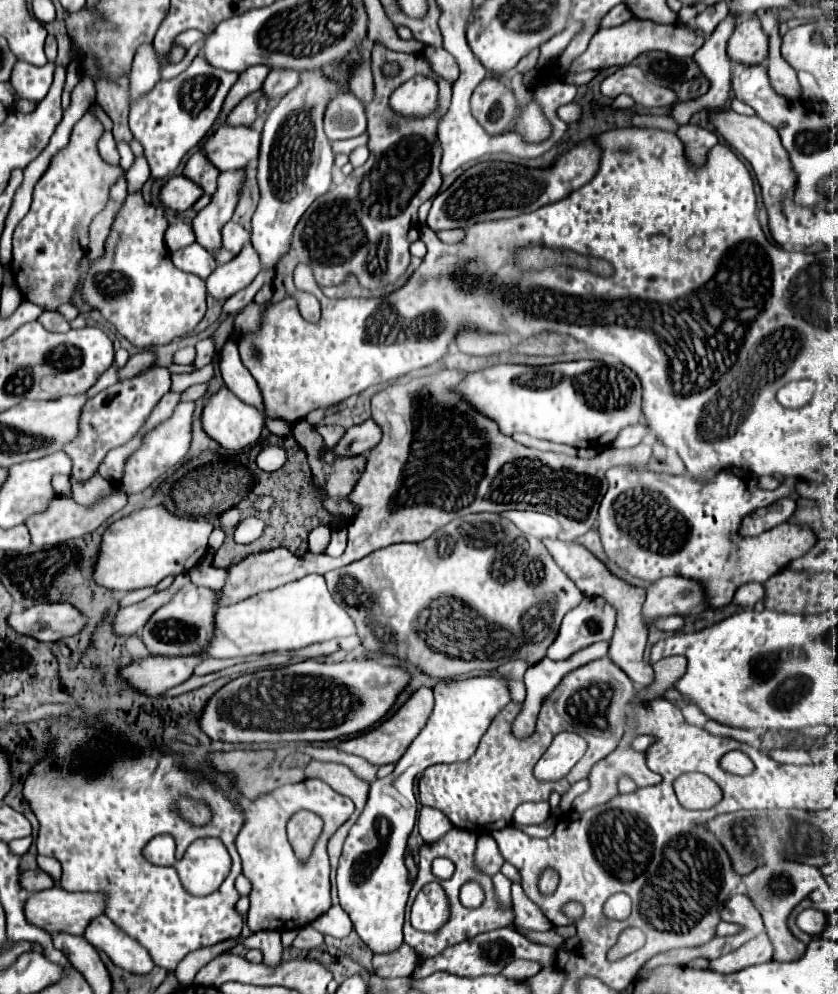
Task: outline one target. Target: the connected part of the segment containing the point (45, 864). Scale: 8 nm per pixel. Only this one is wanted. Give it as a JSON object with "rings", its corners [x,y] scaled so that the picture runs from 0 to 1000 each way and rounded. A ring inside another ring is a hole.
{"rings":[[[44,861],[44,867],[47,867],[47,873],[49,873],[51,877],[56,877],[66,887],[73,885],[73,869],[70,869],[66,863]]]}

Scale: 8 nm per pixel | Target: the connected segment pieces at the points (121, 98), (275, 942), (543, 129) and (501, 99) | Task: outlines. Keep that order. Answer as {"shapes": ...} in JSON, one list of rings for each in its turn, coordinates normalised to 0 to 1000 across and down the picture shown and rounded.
{"shapes":[[[[154,74],[144,82],[113,82],[116,87],[116,105],[135,121],[137,141],[156,143],[156,131],[152,127],[154,117]]],[[[311,936],[302,938],[297,944],[285,944],[283,950],[290,950],[292,954],[309,954],[314,958],[314,968],[319,972],[333,972],[335,970],[335,940],[331,936]]],[[[634,101],[624,109],[622,117],[617,119],[617,131],[624,133],[626,139],[638,139],[638,143],[646,143],[646,141],[650,141],[655,137],[658,127],[650,121],[650,117],[648,117],[648,113],[646,113],[646,109],[643,109],[643,105],[638,101]]],[[[581,76],[562,97],[562,113],[567,121],[584,133],[600,133],[603,125],[610,123],[615,111],[615,97],[593,78]]]]}

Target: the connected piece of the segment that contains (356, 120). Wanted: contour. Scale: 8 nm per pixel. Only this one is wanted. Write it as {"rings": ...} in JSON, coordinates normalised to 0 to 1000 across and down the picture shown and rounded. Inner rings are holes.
{"rings":[[[421,95],[397,99],[388,111],[388,135],[393,141],[409,141],[433,135],[438,129],[436,109]]]}

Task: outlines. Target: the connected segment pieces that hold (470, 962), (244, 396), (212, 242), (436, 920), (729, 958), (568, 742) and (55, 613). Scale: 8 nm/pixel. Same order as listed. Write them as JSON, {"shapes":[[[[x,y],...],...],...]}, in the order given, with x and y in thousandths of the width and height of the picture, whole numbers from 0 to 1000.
{"shapes":[[[[595,934],[595,936],[586,936],[586,938],[576,938],[569,940],[555,948],[548,948],[543,952],[531,954],[521,964],[512,964],[505,970],[500,970],[493,978],[493,984],[507,984],[521,976],[536,978],[536,980],[545,980],[545,982],[557,982],[557,984],[569,984],[569,982],[579,982],[579,980],[595,980],[607,968],[622,964],[622,966],[638,966],[643,968],[648,974],[650,972],[660,972],[662,964],[660,964],[662,956],[655,952],[643,952],[638,948],[631,948],[629,944],[624,944],[619,938],[615,936],[605,936],[605,934]]],[[[271,344],[264,350],[261,370],[264,370],[264,378],[266,378],[268,386],[273,388],[273,392],[280,398],[285,398],[290,404],[295,404],[300,408],[314,408],[307,384],[302,382],[297,372],[288,366],[288,360],[285,360],[285,354],[283,354],[283,346]]],[[[278,171],[278,173],[264,173],[264,179],[259,179],[259,191],[252,197],[252,203],[235,213],[230,219],[230,233],[235,243],[254,254],[264,247],[264,227],[276,221],[278,211],[288,199],[292,183],[292,171]]],[[[521,887],[507,889],[502,893],[490,911],[490,924],[493,934],[502,938],[519,938],[531,930],[531,926],[536,924],[536,907]]],[[[908,938],[901,944],[891,946],[891,950],[887,950],[877,958],[848,966],[846,974],[853,976],[853,978],[877,978],[877,976],[884,976],[884,974],[891,974],[891,972],[911,970],[920,964],[922,964],[920,946],[913,938]]],[[[669,736],[658,746],[658,753],[646,761],[638,771],[638,783],[672,783],[681,769],[686,769],[698,757],[698,744],[684,736]]],[[[44,608],[11,618],[11,630],[16,634],[58,648],[92,638],[99,628],[101,622],[85,608]]]]}

